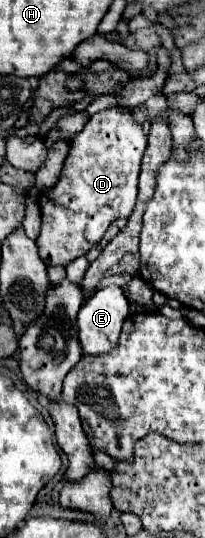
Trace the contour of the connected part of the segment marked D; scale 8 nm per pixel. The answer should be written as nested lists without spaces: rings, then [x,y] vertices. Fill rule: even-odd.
[[[112,106],[94,114],[88,120],[84,130],[74,138],[74,142],[70,142],[70,150],[64,160],[64,168],[58,182],[52,188],[42,190],[38,196],[42,230],[40,236],[36,238],[36,244],[40,250],[40,258],[48,266],[66,266],[74,258],[84,256],[94,244],[102,240],[104,232],[114,220],[130,216],[138,198],[138,174],[144,150],[146,150],[146,134],[142,130],[142,124],[128,108]]]

